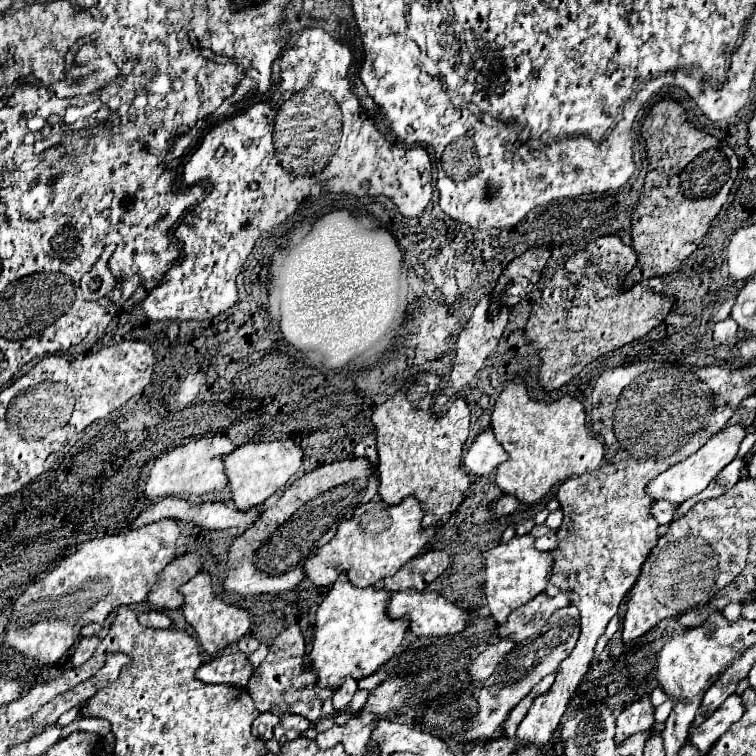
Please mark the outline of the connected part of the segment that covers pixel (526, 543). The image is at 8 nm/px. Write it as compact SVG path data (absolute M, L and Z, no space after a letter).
M530 534L514 536L508 542L496 544L486 556L486 582L484 592L488 598L488 608L492 618L502 624L506 622L508 614L518 606L530 602L534 596L544 592L548 580L552 576L554 558L548 552L538 552L534 546L534 538Z

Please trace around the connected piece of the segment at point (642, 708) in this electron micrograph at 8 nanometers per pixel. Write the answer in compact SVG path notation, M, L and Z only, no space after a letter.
M642 696L630 704L616 720L616 742L624 742L628 736L654 726L654 708L648 696Z

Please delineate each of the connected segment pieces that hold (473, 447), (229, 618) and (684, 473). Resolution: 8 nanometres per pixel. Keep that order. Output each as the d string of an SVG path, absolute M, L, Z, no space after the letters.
M486 428L470 444L470 448L464 456L464 468L466 468L466 472L484 476L484 474L490 474L504 460L508 460L508 454L504 452L502 444L496 440L494 432L490 428Z
M208 572L196 574L192 580L182 584L180 592L184 594L184 606L182 606L184 618L194 628L198 642L202 644L202 648L208 654L214 654L214 652L238 642L248 632L248 628L250 628L248 612L240 606L228 604L222 598L218 598L218 594L212 592L212 576Z
M742 424L722 428L698 452L694 452L686 460L678 462L676 466L670 466L660 476L656 476L654 482L650 482L650 488L646 488L646 492L650 492L654 496L654 500L670 500L670 502L676 502L676 504L682 504L684 500L700 494L716 478L716 474L736 458L744 436L746 436L746 428Z

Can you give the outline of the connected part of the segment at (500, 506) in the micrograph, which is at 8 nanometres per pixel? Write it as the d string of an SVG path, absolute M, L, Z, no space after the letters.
M502 496L502 498L496 502L494 510L496 510L498 516L506 516L506 514L512 514L512 512L518 508L518 504L520 504L520 502L518 502L514 496Z

